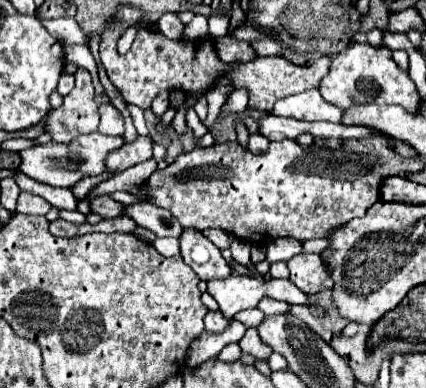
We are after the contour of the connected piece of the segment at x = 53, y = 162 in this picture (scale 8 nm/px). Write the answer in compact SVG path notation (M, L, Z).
M101 132L79 136L69 146L67 144L57 144L57 142L39 144L39 146L33 146L33 148L27 148L27 150L21 152L21 158L23 158L21 172L27 174L29 178L37 180L37 182L43 182L43 184L71 188L73 184L77 184L85 176L103 174L105 172L105 166L103 166L105 156L111 150L115 150L115 148L119 148L123 144L125 144L123 136L103 136Z

